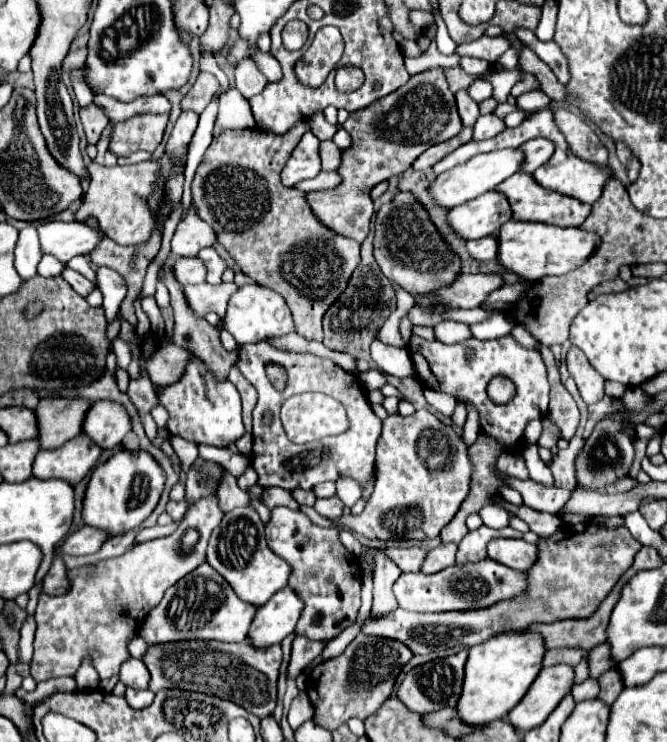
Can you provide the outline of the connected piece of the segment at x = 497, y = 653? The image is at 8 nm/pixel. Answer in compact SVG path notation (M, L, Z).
M506 633L496 635L480 645L470 647L464 667L464 685L456 703L458 719L466 725L486 725L502 719L524 697L532 681L536 679L544 657L542 637L538 633Z

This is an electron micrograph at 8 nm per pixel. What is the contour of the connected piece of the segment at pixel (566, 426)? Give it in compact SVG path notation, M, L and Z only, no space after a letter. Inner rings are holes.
M540 347L540 353L544 357L544 363L548 367L548 379L550 379L550 421L560 429L560 435L570 441L578 427L578 407L572 399L572 395L566 391L566 387L560 381L558 367L554 365L554 355L548 347Z

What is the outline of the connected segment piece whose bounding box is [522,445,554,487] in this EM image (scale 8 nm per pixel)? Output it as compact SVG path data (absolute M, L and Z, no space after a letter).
M528 445L528 449L524 449L522 457L526 461L526 467L528 467L528 473L530 473L532 481L536 481L544 487L554 487L552 471L538 457L538 445Z

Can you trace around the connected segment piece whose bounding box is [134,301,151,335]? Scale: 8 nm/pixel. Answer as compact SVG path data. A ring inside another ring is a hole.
M136 301L136 303L134 303L134 307L136 307L136 316L138 318L136 333L138 335L142 335L144 333L147 333L151 329L150 321L144 311L140 309L140 301Z

